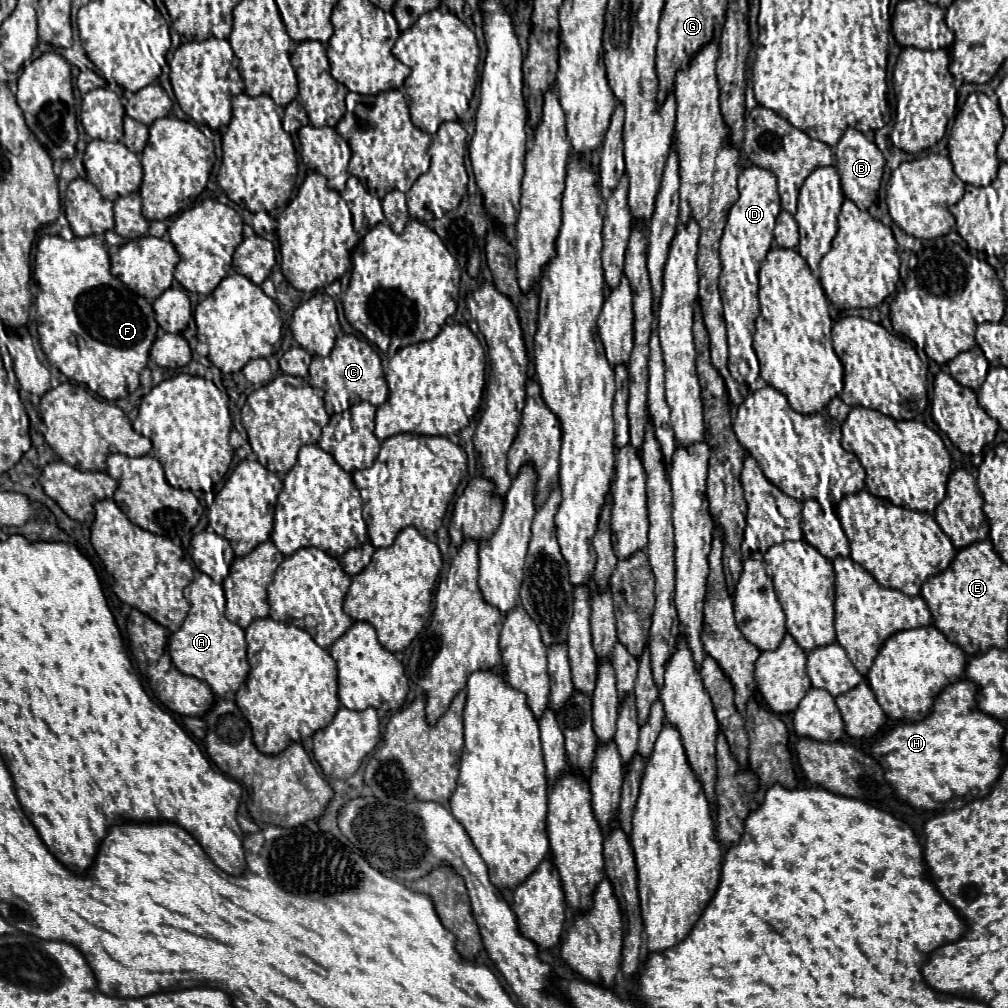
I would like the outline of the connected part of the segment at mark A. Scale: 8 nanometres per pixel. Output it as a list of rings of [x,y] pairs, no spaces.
[[[202,573],[184,589],[184,597],[190,603],[190,611],[182,627],[170,635],[172,663],[180,673],[206,681],[216,697],[236,693],[248,677],[250,665],[246,659],[244,629],[236,623],[230,623],[222,613],[222,603],[226,603],[222,585],[214,583]]]

